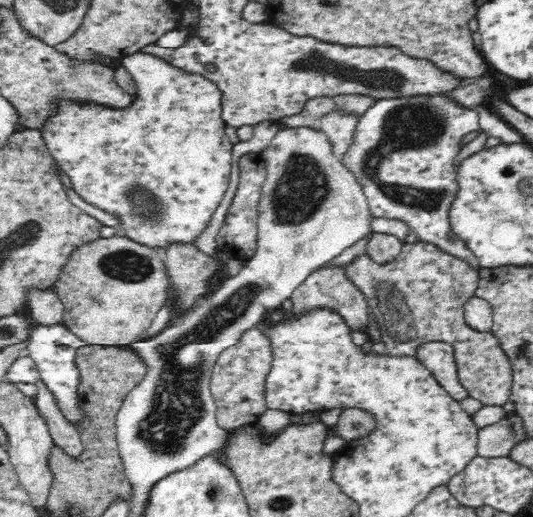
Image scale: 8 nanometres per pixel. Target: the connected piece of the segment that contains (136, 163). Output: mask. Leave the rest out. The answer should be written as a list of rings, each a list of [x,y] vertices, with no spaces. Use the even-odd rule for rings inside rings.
[[[135,52],[123,58],[123,66],[131,72],[137,94],[131,106],[111,108],[93,102],[75,102],[57,98],[53,112],[45,118],[39,132],[53,156],[55,164],[69,176],[75,192],[91,206],[117,218],[121,236],[165,252],[173,244],[191,244],[197,248],[197,238],[209,232],[211,218],[231,182],[233,146],[225,136],[223,92],[211,78],[197,72],[185,72],[167,60]]]

